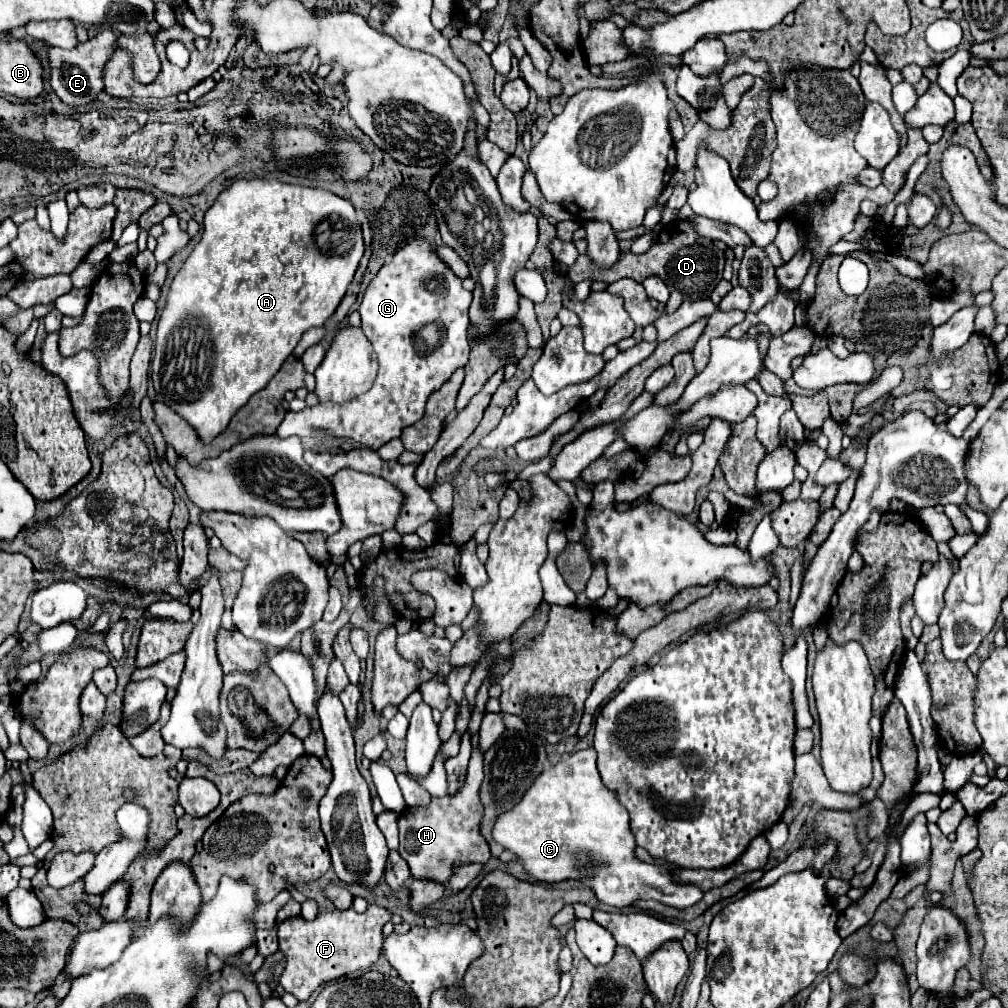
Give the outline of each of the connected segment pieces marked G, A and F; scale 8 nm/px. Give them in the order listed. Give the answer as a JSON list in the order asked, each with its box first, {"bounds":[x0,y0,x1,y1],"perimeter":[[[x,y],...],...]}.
[{"bounds":[277,238,471,450],"perimeter":[[[419,238],[397,250],[391,262],[383,264],[377,276],[369,282],[363,294],[363,302],[359,306],[363,332],[373,344],[379,358],[379,374],[375,378],[375,384],[365,394],[359,394],[343,404],[323,402],[305,408],[301,412],[289,412],[281,422],[281,426],[277,428],[277,436],[311,438],[315,434],[327,434],[331,438],[355,440],[371,450],[377,450],[389,440],[399,438],[403,428],[423,418],[427,398],[437,388],[441,388],[441,384],[447,382],[457,368],[463,368],[469,362],[469,342],[467,342],[469,304],[471,304],[471,292],[467,292],[461,286],[461,280],[437,256],[435,246],[431,242],[423,242],[423,238]]]},{"bounds":[151,178,363,444],"perimeter":[[[255,178],[255,180],[237,180],[235,184],[231,184],[227,190],[223,190],[217,196],[213,206],[207,210],[203,236],[201,236],[199,244],[193,248],[191,256],[185,260],[179,274],[175,276],[171,290],[169,290],[169,296],[167,296],[165,310],[159,318],[157,340],[155,340],[155,356],[151,362],[151,370],[153,370],[151,380],[153,380],[153,386],[157,390],[157,396],[165,404],[169,404],[169,408],[173,408],[179,416],[189,420],[189,424],[193,424],[193,428],[197,428],[197,434],[201,436],[201,440],[205,440],[205,444],[211,442],[215,436],[219,436],[227,428],[233,414],[257,390],[265,388],[265,384],[277,374],[281,364],[287,360],[287,356],[293,352],[293,348],[301,340],[303,332],[307,332],[313,326],[323,326],[327,322],[327,318],[333,316],[335,308],[339,306],[341,298],[347,292],[347,286],[351,284],[351,280],[355,276],[355,270],[357,270],[361,256],[363,256],[361,226],[357,222],[355,208],[349,200],[339,198],[339,196],[335,196],[335,194],[331,194],[330,191],[320,187],[281,184],[277,180]]]},{"bounds":[277,904,393,1002],"perimeter":[[[369,904],[363,914],[357,914],[355,910],[325,910],[311,922],[301,916],[285,920],[285,924],[277,926],[279,950],[287,956],[287,966],[279,984],[299,1002],[305,1002],[323,982],[373,966],[383,946],[381,928],[391,920],[391,916],[393,912],[389,908]]]}]

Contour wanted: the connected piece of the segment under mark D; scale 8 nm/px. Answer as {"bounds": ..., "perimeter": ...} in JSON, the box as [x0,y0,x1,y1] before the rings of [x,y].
{"bounds":[569,220,725,312],"perimeter":[[[675,220],[661,228],[657,242],[641,256],[635,256],[632,252],[622,252],[615,266],[605,268],[603,274],[599,274],[599,266],[589,258],[589,256],[579,256],[569,268],[569,278],[573,284],[585,280],[585,278],[595,278],[595,280],[605,280],[605,282],[615,282],[619,278],[632,278],[637,282],[642,282],[647,276],[659,276],[669,292],[671,300],[665,306],[665,312],[675,312],[681,302],[685,300],[699,300],[699,298],[709,298],[717,282],[723,278],[723,266],[725,266],[725,256],[723,250],[719,250],[711,238],[699,236],[693,222],[689,220]]]}

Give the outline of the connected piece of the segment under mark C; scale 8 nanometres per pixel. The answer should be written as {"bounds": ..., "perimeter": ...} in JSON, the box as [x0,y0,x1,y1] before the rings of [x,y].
{"bounds":[493,748,703,908],"perimeter":[[[593,748],[579,750],[579,752],[575,752],[575,754],[563,756],[563,758],[561,758],[555,766],[547,768],[545,772],[541,772],[541,776],[539,776],[539,778],[531,784],[529,792],[525,792],[525,796],[523,796],[521,804],[517,804],[517,808],[513,808],[511,812],[505,812],[505,814],[501,814],[501,816],[497,818],[495,828],[493,828],[493,838],[495,838],[501,846],[505,846],[507,850],[515,852],[515,854],[523,860],[525,870],[527,870],[527,872],[529,872],[535,880],[541,880],[541,882],[577,880],[577,882],[581,882],[583,886],[591,888],[591,890],[595,892],[595,896],[597,896],[597,900],[599,900],[599,902],[609,904],[609,906],[613,906],[613,908],[629,908],[629,906],[633,906],[633,902],[637,902],[637,900],[650,899],[657,900],[657,902],[663,902],[663,904],[669,904],[669,906],[675,906],[675,908],[689,908],[689,906],[697,904],[697,902],[703,898],[703,890],[701,890],[699,886],[695,886],[695,884],[683,884],[683,882],[677,882],[677,880],[673,880],[671,872],[669,872],[665,866],[645,864],[645,862],[641,862],[641,860],[635,856],[635,846],[637,846],[637,844],[635,844],[635,836],[633,836],[633,832],[631,832],[631,828],[629,828],[629,814],[627,814],[627,812],[625,812],[625,808],[619,804],[617,794],[615,794],[613,790],[609,790],[609,788],[601,782],[601,776],[599,776],[597,766],[595,766],[595,758],[597,758],[597,754],[595,754],[595,750],[593,750]]]}

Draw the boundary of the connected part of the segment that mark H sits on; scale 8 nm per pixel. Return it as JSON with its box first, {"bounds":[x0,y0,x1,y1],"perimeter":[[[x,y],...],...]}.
{"bounds":[399,748,491,884],"perimeter":[[[475,748],[473,754],[471,754],[471,760],[469,760],[465,788],[457,796],[453,796],[453,798],[449,798],[449,796],[433,798],[433,802],[427,808],[407,810],[405,814],[399,816],[399,854],[407,860],[413,878],[429,878],[429,880],[447,884],[449,876],[451,876],[451,864],[455,860],[459,860],[459,862],[487,862],[491,858],[487,840],[483,838],[483,834],[479,830],[481,818],[483,818],[483,808],[481,808],[481,802],[479,802],[481,782],[483,782],[483,756]]]}

